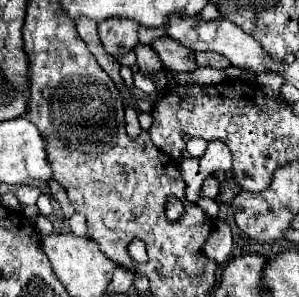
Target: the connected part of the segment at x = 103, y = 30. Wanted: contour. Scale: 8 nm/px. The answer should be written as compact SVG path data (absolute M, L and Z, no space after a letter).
M104 21L98 25L100 41L112 57L122 57L138 45L138 27L132 21Z

